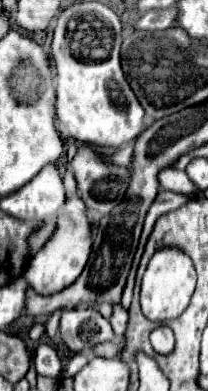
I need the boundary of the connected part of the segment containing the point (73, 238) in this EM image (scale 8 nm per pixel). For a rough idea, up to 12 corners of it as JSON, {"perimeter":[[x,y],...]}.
{"perimeter":[[64,174],[68,200],[58,228],[22,272],[42,296],[82,274],[92,250],[90,220]]}

